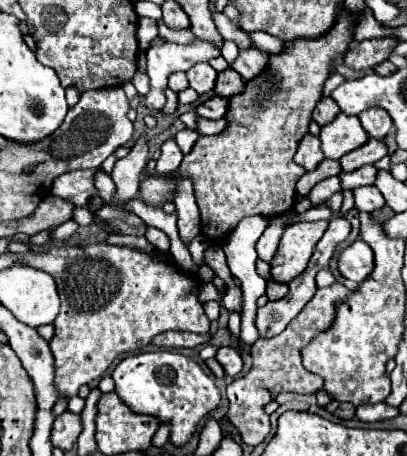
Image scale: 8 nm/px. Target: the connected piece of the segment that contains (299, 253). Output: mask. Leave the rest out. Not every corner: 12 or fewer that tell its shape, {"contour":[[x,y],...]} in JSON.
{"contour":[[327,220],[297,222],[271,260],[273,280],[305,270]]}

